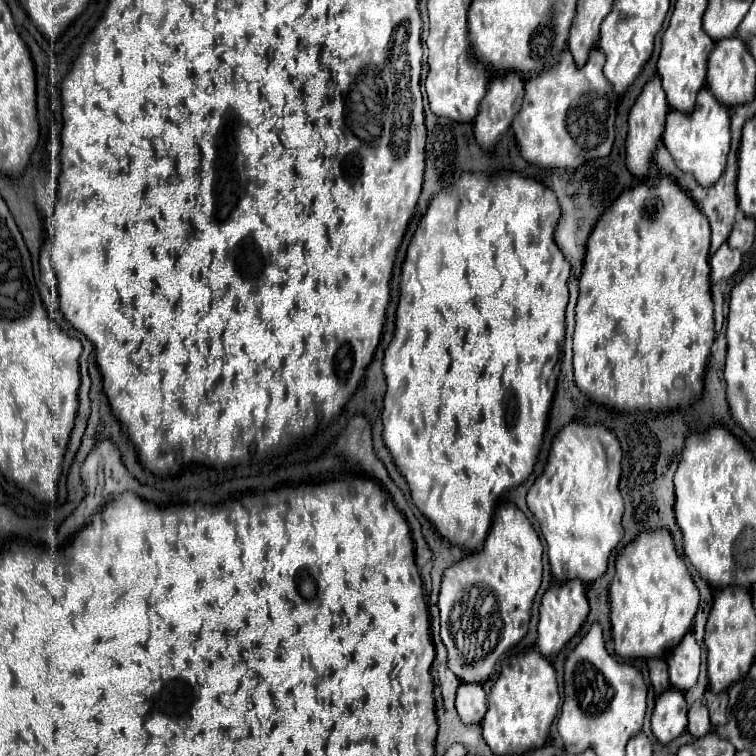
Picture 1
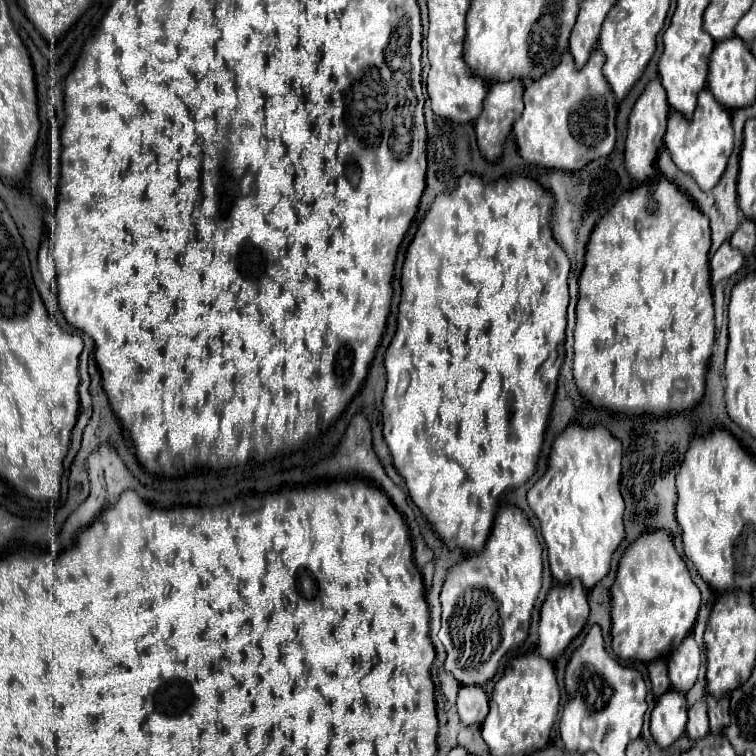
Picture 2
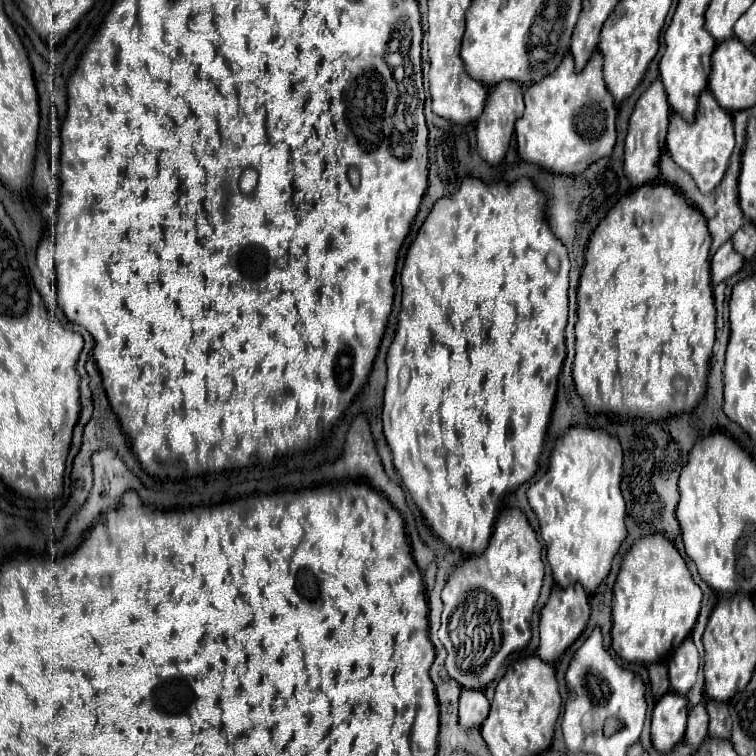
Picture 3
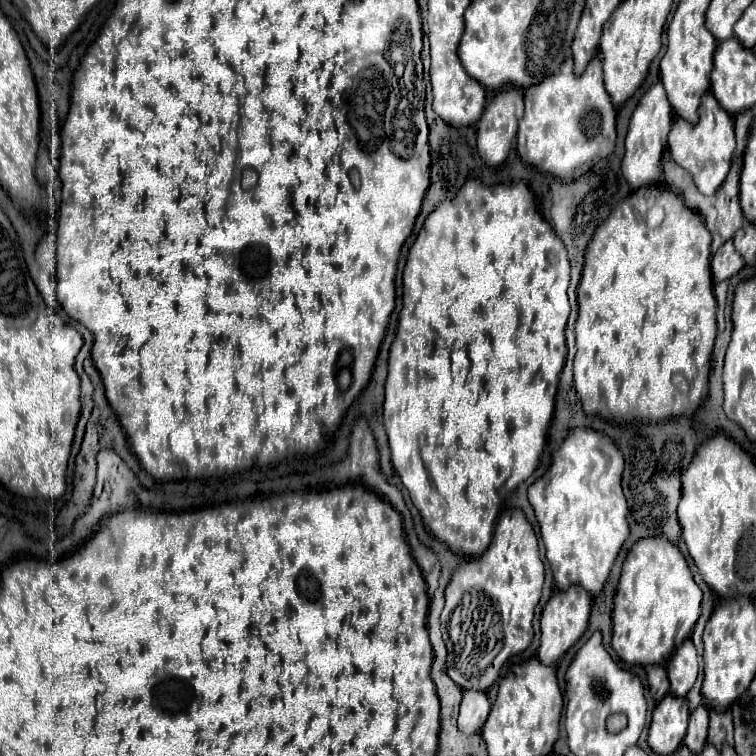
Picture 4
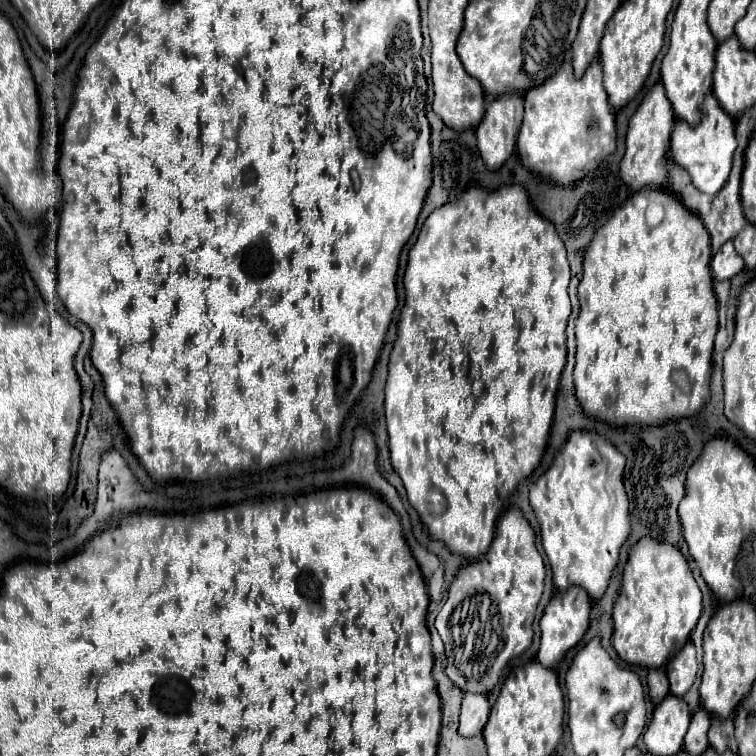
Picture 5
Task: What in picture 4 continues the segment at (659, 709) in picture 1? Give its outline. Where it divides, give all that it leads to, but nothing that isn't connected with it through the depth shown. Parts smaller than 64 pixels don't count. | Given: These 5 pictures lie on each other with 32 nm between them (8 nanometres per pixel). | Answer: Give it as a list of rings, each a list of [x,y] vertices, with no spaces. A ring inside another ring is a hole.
[[[664,696],[652,714],[648,744],[656,754],[672,754],[684,740],[688,726],[688,702],[680,696]]]

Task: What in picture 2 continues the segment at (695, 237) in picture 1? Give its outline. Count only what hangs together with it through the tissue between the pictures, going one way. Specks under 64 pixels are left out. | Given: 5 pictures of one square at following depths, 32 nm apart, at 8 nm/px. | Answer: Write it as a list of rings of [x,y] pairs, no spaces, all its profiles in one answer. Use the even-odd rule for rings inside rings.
[[[658,178],[654,184],[646,188],[650,194],[648,200],[642,200],[642,186],[638,190],[624,192],[618,202],[612,206],[608,214],[600,218],[596,228],[592,230],[590,242],[586,246],[586,260],[580,274],[580,294],[578,294],[578,306],[576,306],[576,328],[574,328],[574,380],[582,396],[596,406],[596,408],[608,408],[620,414],[666,414],[672,406],[672,392],[674,392],[674,378],[682,378],[686,386],[690,386],[690,400],[700,400],[704,394],[704,376],[708,368],[710,348],[714,344],[714,308],[712,308],[712,290],[710,290],[710,264],[708,264],[708,252],[710,252],[710,226],[708,218],[692,204],[692,200],[676,188],[668,178]]]

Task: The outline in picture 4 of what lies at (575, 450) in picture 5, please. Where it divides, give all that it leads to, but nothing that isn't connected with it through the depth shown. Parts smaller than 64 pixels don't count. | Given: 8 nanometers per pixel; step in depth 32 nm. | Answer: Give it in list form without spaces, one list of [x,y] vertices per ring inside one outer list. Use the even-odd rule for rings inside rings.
[[[572,428],[558,446],[558,450],[552,454],[552,464],[546,476],[536,480],[528,488],[528,500],[540,524],[540,534],[546,546],[546,558],[552,566],[554,582],[560,590],[566,588],[566,580],[568,580],[568,584],[580,584],[592,596],[600,594],[610,574],[610,568],[618,556],[618,550],[630,532],[626,522],[628,504],[620,486],[622,470],[624,470],[624,458],[612,438],[592,428]]]

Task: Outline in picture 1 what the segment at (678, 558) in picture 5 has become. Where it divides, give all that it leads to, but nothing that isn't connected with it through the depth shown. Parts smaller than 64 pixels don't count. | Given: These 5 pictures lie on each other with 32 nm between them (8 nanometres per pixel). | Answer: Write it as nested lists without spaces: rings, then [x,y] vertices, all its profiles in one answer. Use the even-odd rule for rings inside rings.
[[[664,528],[640,532],[636,540],[626,544],[622,552],[616,556],[614,562],[616,574],[612,578],[608,598],[610,598],[610,622],[612,622],[612,634],[614,634],[614,648],[624,658],[660,658],[682,640],[682,636],[692,628],[694,614],[698,610],[698,588],[684,564],[684,560],[678,556],[672,534]]]

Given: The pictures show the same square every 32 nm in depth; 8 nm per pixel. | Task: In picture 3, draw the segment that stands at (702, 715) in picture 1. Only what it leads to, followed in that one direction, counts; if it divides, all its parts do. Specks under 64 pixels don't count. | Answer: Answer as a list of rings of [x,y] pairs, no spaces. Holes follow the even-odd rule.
[[[702,700],[688,712],[686,742],[692,748],[696,748],[706,736],[708,736],[708,712],[706,712],[706,700]]]

